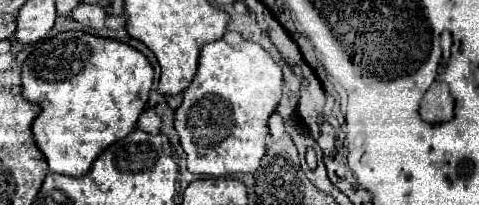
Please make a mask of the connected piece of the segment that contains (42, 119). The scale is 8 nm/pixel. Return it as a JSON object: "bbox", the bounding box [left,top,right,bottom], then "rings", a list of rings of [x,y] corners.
{"bbox":[22,32,154,176],"rings":[[[62,32],[38,44],[22,66],[22,96],[30,102],[38,102],[42,108],[34,120],[32,132],[38,148],[46,156],[50,172],[84,176],[92,162],[110,144],[126,138],[132,130],[136,130],[136,120],[148,102],[152,78],[154,70],[148,58],[136,48],[118,40],[100,38],[86,32]]]}

